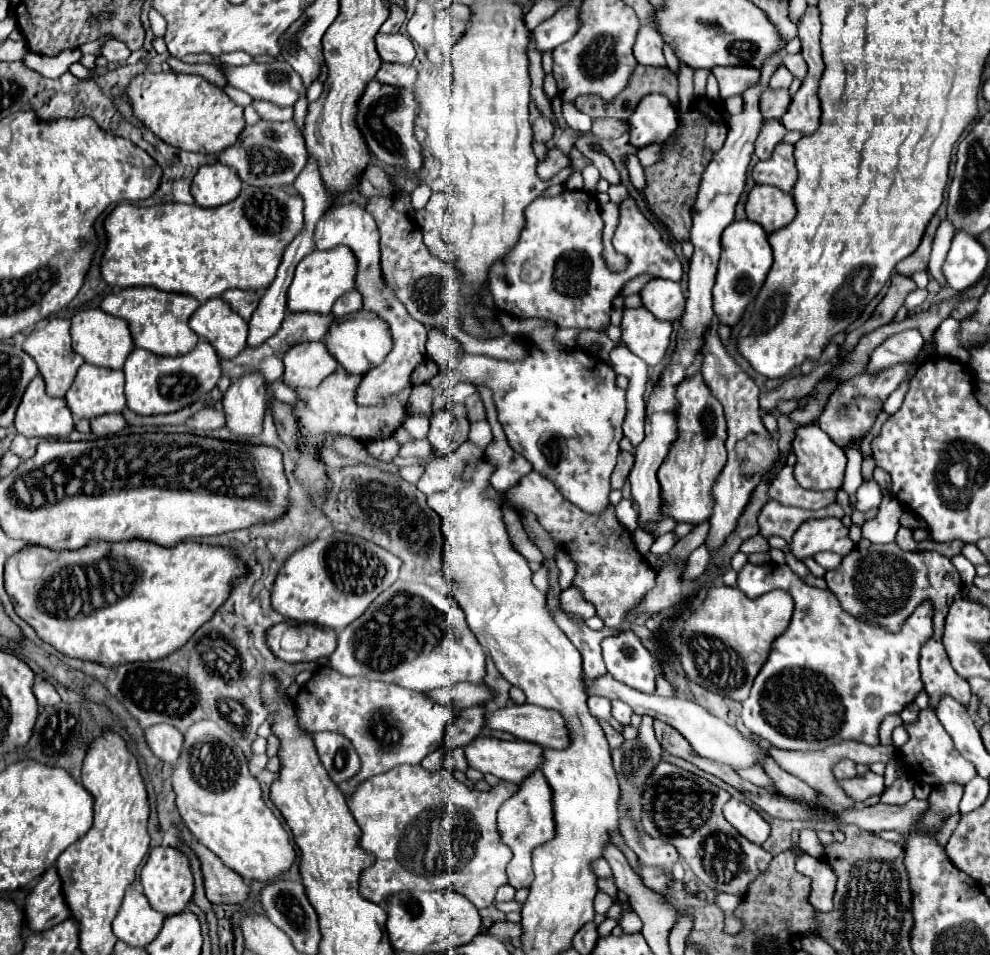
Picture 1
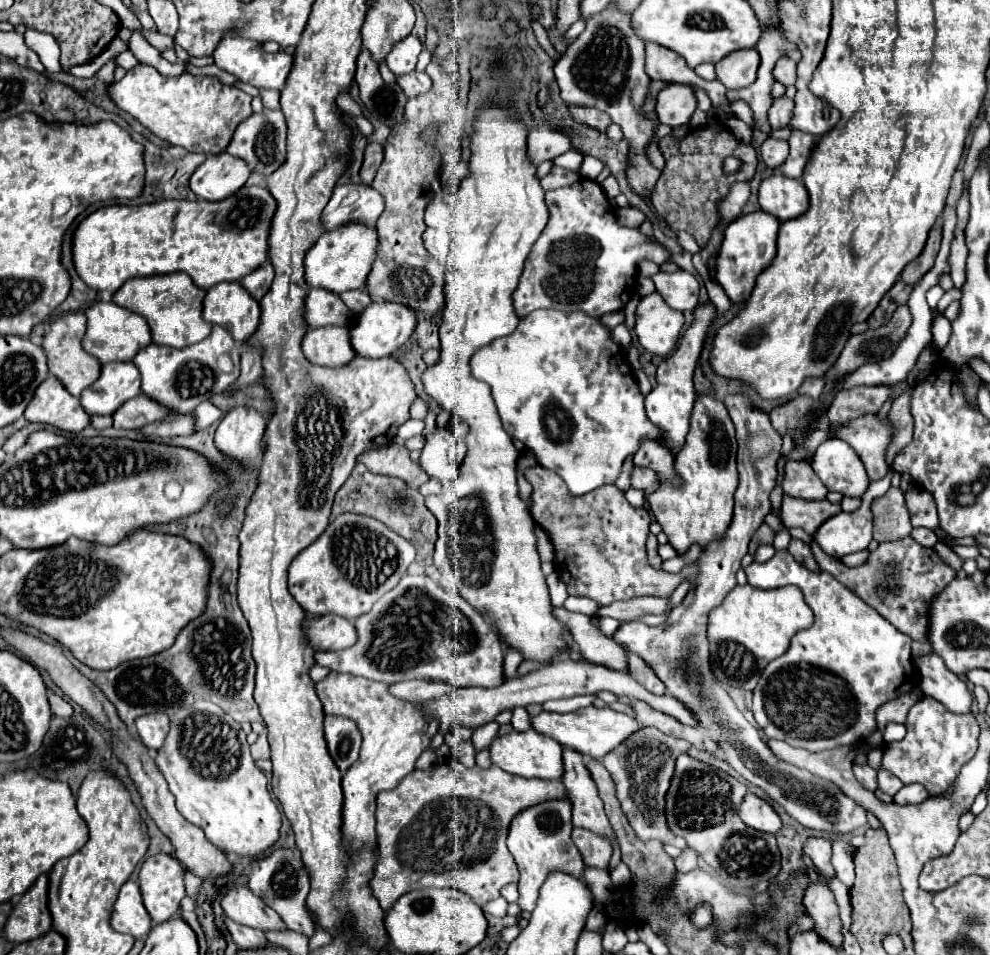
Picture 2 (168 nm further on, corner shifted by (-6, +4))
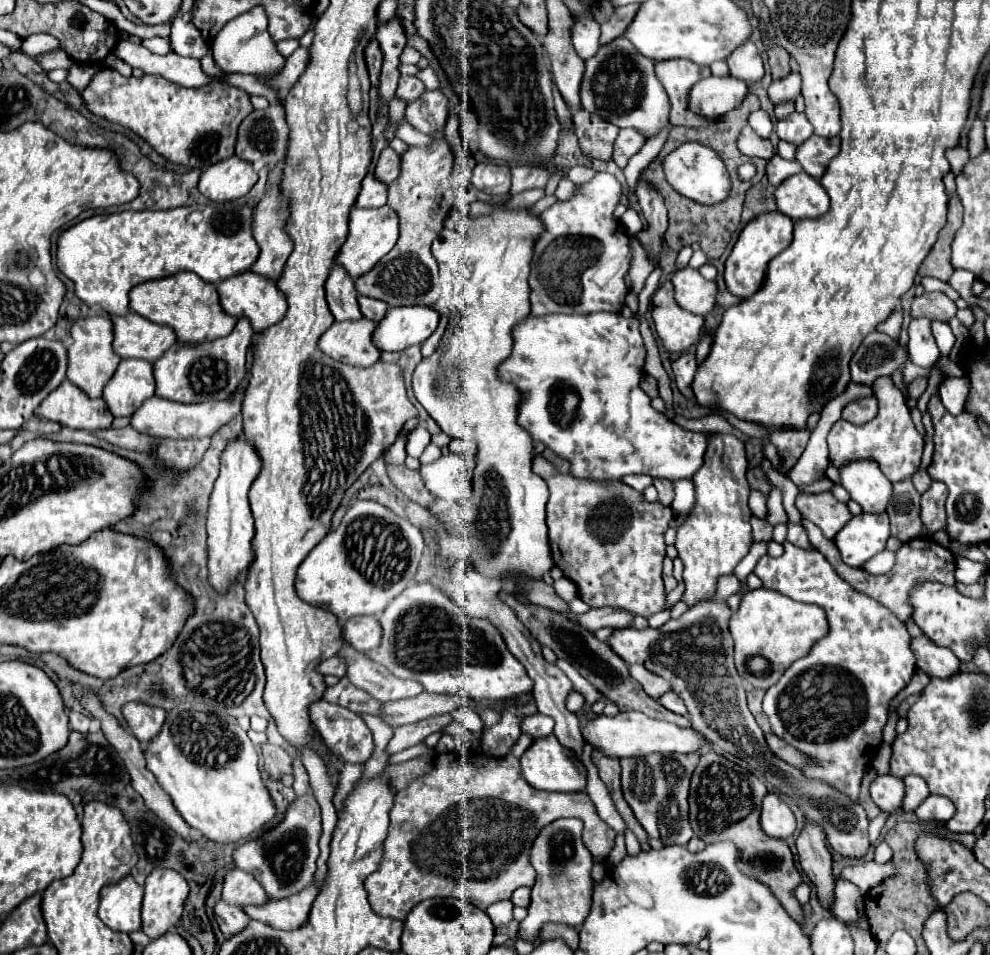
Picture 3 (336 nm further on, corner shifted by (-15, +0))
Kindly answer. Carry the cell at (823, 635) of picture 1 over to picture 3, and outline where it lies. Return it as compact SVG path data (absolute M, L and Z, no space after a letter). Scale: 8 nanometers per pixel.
M787 540L783 542L783 546L785 554L781 558L771 558L765 554L755 566L755 574L769 590L777 590L791 600L821 606L827 612L829 634L815 642L807 656L795 660L779 678L779 682L765 692L763 712L769 718L773 734L817 760L817 764L813 764L813 768L805 772L805 776L831 782L831 786L843 790L843 794L857 800L861 776L869 766L877 746L881 744L889 700L899 690L903 690L915 674L915 656L909 648L911 636L905 624L895 618L895 614L891 614L885 606L869 598L867 594L857 592L843 578L839 578L839 574L831 568L823 554L819 554L817 550L799 550Z

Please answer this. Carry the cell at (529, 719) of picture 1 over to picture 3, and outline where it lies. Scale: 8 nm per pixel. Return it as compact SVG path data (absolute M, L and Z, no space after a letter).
M619 712L617 716L597 716L581 728L581 734L587 744L591 744L595 750L599 750L605 756L611 758L625 758L625 756L641 756L651 752L695 752L707 744L707 740L695 732L693 728L683 730L675 724L649 718L641 712Z

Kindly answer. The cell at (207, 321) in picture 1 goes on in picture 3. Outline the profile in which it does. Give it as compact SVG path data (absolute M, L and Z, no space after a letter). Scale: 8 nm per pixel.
M255 272L239 274L239 278L229 278L227 282L221 282L217 286L217 292L219 292L219 302L223 312L233 318L247 318L255 332L263 332L265 328L277 324L285 316L285 306L287 306L285 296L277 290L275 282L257 276Z

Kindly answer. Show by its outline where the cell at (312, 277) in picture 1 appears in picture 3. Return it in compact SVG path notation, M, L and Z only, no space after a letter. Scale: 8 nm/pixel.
M381 206L381 208L353 208L349 214L349 234L345 244L339 248L333 264L341 266L351 280L357 280L359 276L367 274L371 270L371 266L375 266L375 262L379 262L397 242L399 230L397 230L397 218L395 212L389 206Z

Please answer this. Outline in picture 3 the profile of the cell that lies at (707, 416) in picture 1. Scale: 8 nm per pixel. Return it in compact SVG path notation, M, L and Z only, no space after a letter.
M711 434L705 452L705 462L693 476L695 506L687 514L685 522L677 528L675 538L675 548L685 564L683 580L687 590L681 600L689 606L711 598L717 588L717 578L721 574L731 574L753 544L749 524L751 510L747 506L749 484L745 472L745 444L741 440L733 440L729 444L727 440L723 440L721 434Z

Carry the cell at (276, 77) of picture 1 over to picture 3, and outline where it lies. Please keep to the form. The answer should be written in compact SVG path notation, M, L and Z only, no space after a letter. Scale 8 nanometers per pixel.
M255 6L249 12L237 16L235 20L227 22L223 30L215 36L215 42L211 44L211 54L217 62L217 66L223 72L239 72L239 74L279 74L285 66L285 58L277 52L275 42L271 40L267 32L267 14L263 6Z

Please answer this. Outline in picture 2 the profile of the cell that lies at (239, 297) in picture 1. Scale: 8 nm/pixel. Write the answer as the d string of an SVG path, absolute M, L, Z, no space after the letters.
M266 260L258 270L252 270L250 274L246 274L246 278L240 280L240 284L256 298L260 300L268 288L272 286L272 280L274 280L274 268L270 264L270 260Z

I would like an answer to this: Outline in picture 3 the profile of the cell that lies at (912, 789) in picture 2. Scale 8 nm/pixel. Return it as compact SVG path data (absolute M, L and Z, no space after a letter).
M929 794L921 806L915 810L915 816L919 820L925 820L925 822L947 822L955 812L955 806L949 798L943 798L943 796L935 796L935 794Z

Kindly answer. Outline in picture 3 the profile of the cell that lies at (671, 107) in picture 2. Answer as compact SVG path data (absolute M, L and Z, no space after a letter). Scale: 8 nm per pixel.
M709 76L697 82L689 92L689 110L705 116L705 118L719 118L739 106L739 102L747 94L747 84L739 82L737 78L715 78Z

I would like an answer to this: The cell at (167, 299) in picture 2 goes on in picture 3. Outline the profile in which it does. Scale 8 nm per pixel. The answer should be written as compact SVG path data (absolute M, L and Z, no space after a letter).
M175 274L175 278L143 282L135 286L135 290L131 290L129 300L129 308L133 312L155 324L171 326L175 330L177 342L181 344L201 344L223 338L233 330L237 322L235 318L223 314L217 288L209 282L203 282L201 278L195 278L195 274Z

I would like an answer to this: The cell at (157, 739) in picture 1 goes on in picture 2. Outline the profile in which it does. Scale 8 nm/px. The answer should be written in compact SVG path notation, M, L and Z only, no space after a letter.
M144 714L134 720L136 732L148 750L158 750L170 730L170 720L166 714Z

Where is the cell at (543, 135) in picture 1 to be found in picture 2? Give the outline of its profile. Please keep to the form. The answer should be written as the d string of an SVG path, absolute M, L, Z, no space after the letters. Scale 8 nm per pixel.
M536 126L528 134L528 158L532 160L532 164L554 160L556 156L568 150L570 150L570 140L564 134L556 134L548 126Z

